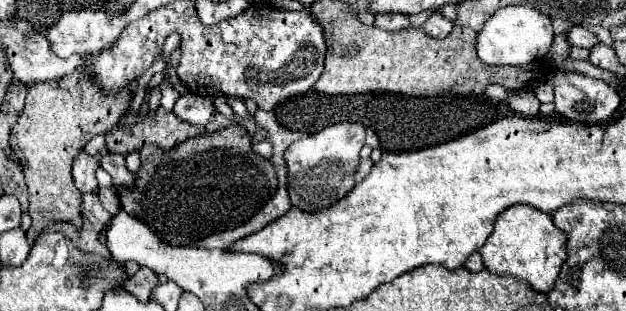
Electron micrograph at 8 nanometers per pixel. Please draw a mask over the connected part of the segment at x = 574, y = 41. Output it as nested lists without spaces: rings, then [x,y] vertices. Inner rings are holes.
[[[574,25],[574,27],[570,27],[566,33],[564,33],[564,37],[570,41],[570,45],[576,45],[576,47],[586,47],[586,49],[590,49],[594,43],[598,43],[598,39],[588,31],[588,29],[584,29],[582,25]]]

